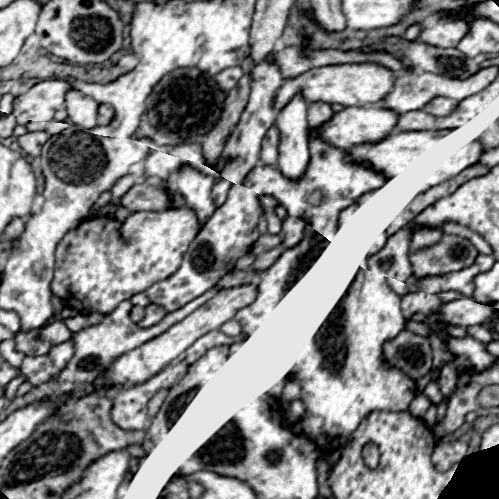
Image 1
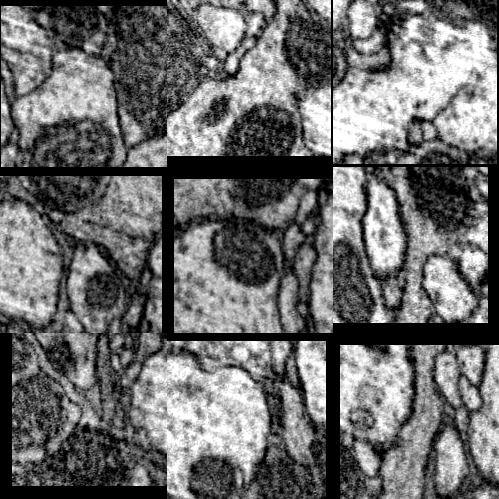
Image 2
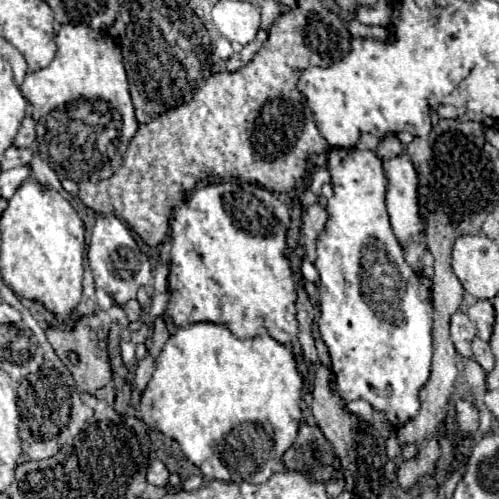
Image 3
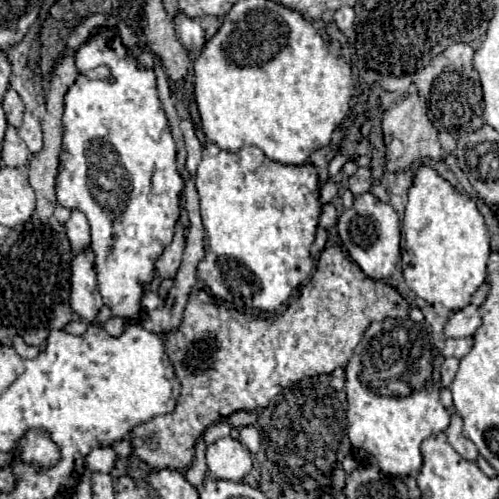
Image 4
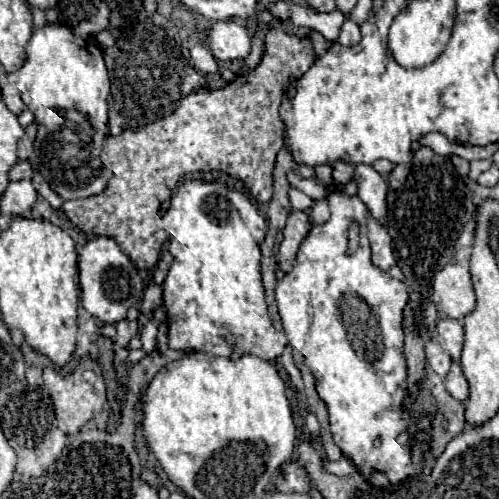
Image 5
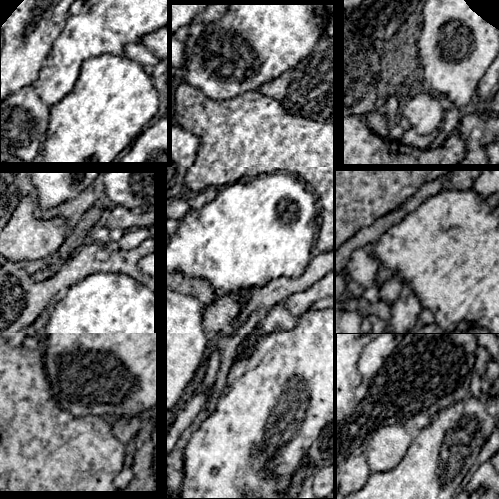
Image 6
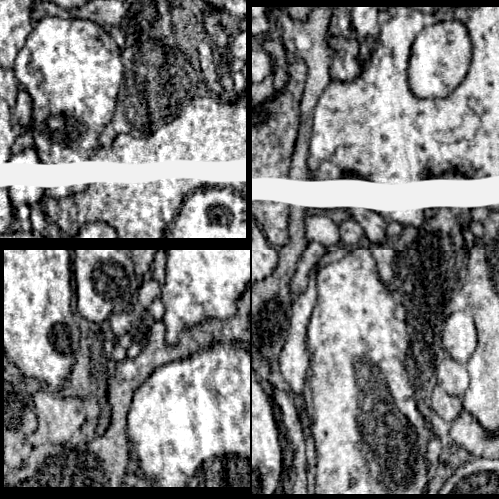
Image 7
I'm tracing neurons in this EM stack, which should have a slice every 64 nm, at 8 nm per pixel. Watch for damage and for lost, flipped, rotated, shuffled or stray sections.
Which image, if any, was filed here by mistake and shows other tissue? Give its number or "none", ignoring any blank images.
1

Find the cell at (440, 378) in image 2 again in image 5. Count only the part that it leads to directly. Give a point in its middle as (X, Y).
(438, 361)

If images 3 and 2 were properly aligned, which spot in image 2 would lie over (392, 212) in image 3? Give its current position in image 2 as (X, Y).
(364, 229)

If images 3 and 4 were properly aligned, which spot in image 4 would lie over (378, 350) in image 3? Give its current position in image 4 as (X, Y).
(118, 122)

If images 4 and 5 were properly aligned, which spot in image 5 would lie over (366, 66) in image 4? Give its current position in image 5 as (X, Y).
(119, 451)

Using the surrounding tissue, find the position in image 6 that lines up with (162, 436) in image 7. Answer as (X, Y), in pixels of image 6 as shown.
(85, 321)

